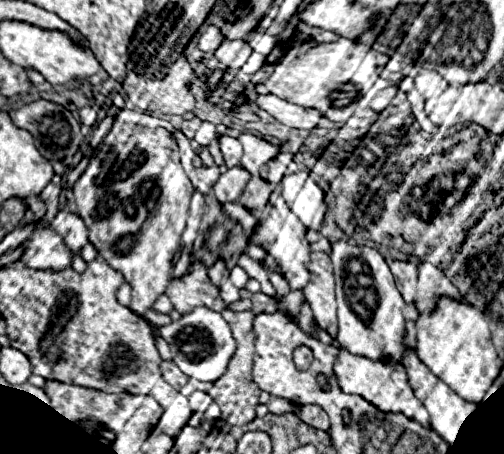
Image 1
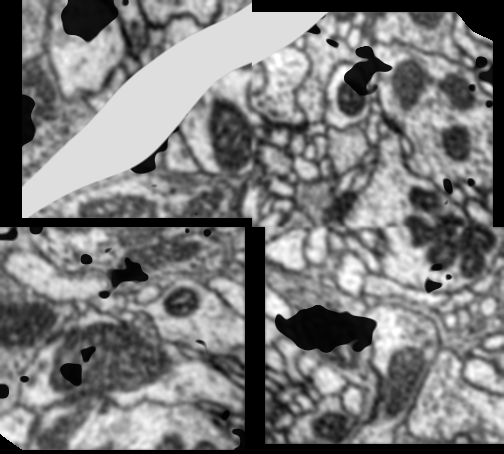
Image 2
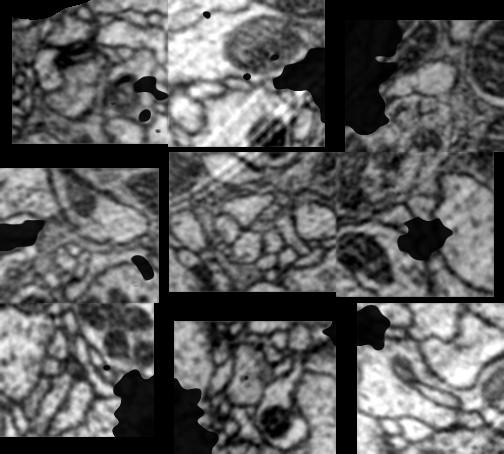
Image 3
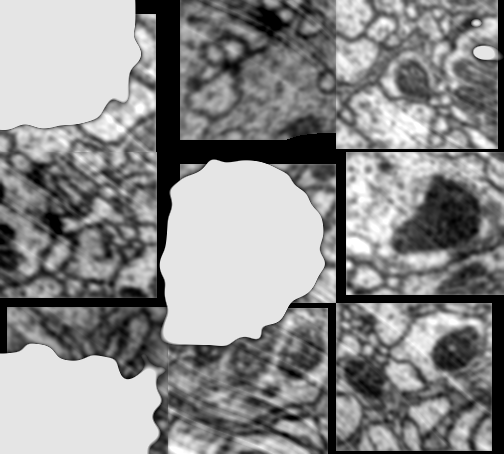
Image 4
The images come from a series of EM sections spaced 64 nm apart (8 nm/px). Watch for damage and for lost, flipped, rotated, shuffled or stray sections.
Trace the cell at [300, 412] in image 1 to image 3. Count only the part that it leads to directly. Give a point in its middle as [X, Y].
[468, 420]

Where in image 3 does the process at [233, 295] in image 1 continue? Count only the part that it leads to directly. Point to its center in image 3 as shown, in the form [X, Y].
[275, 357]

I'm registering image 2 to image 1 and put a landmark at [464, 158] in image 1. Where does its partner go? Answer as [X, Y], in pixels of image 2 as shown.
[70, 239]

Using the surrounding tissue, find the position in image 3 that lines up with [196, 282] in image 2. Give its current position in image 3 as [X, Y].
[281, 161]

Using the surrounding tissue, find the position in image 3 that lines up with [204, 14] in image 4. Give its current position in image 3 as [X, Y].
[308, 443]

